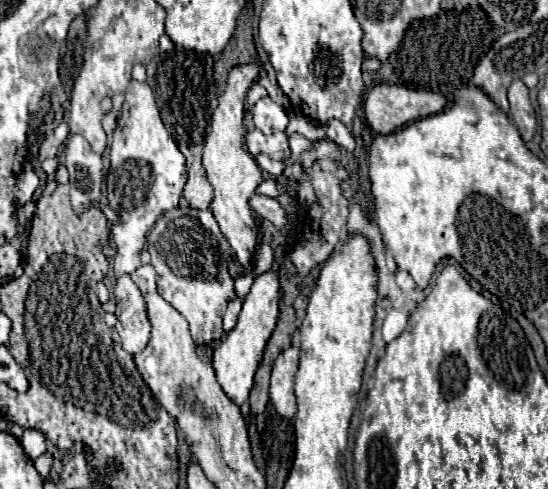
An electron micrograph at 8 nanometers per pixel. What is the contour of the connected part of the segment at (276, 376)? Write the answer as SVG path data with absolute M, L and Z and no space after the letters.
M286 348L272 366L270 378L270 400L276 412L284 418L292 418L296 412L296 396L294 396L294 374L298 366L298 348Z

